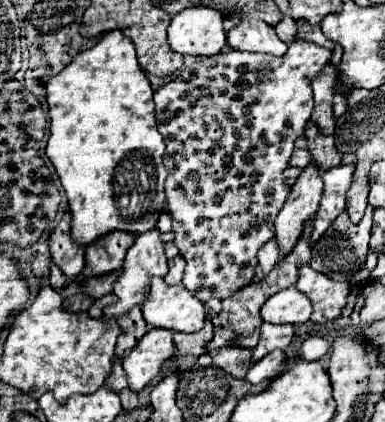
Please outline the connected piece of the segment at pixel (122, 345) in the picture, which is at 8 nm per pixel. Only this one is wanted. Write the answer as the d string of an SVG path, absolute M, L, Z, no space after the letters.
M134 306L124 316L120 316L118 326L124 330L126 336L120 336L120 342L116 344L116 356L122 356L124 352L132 350L142 340L142 336L148 332L146 322L140 312L140 306Z

